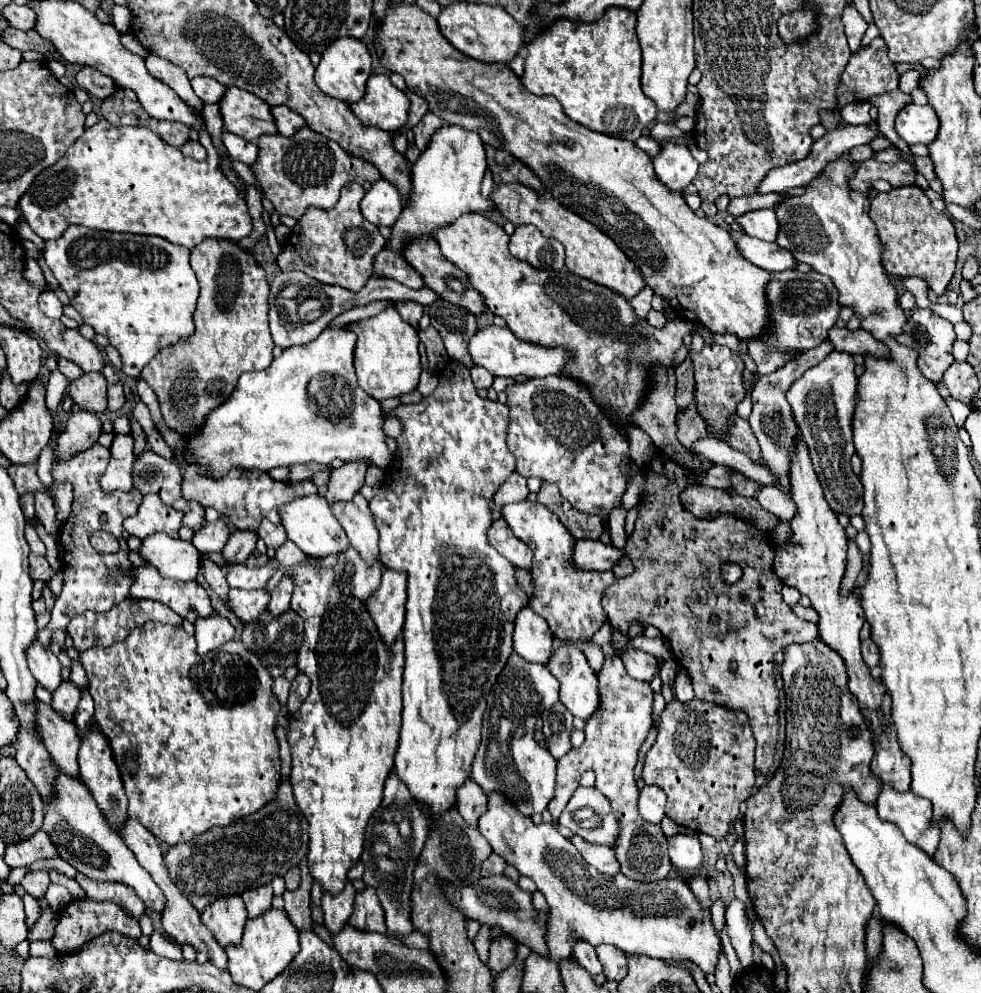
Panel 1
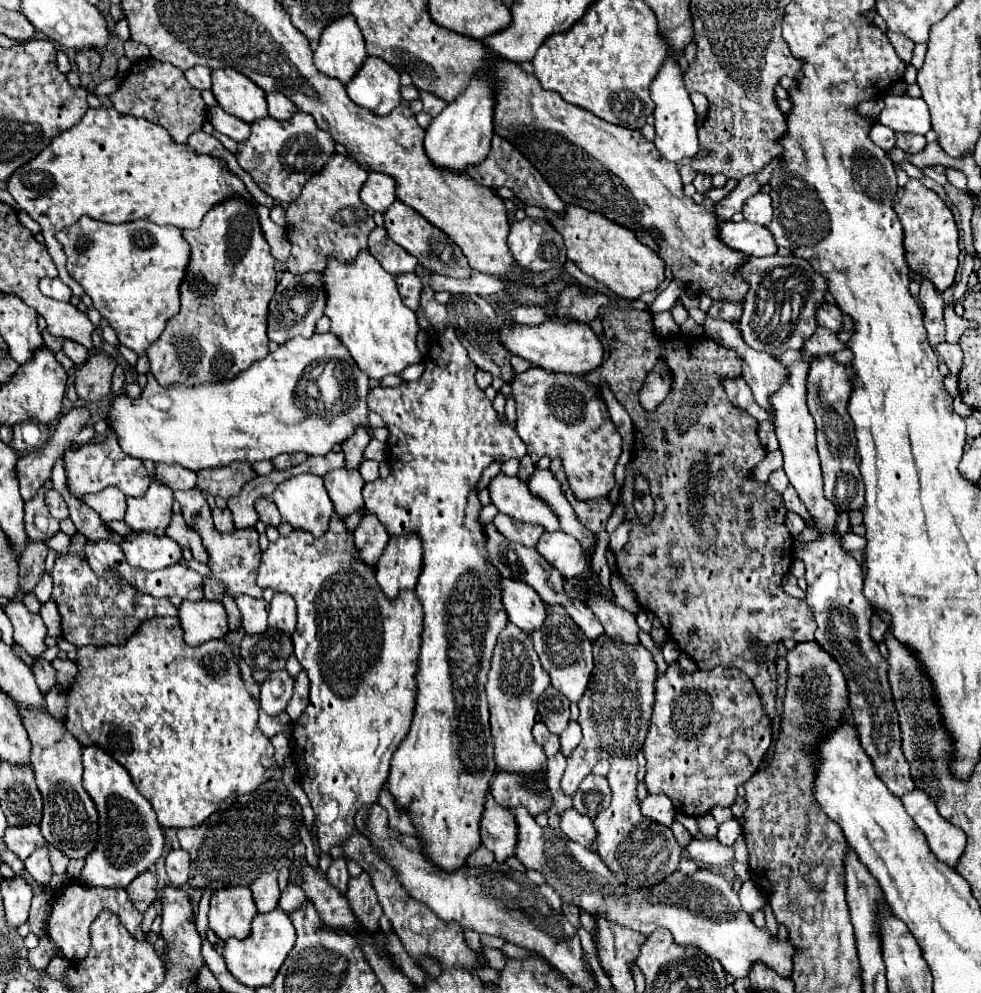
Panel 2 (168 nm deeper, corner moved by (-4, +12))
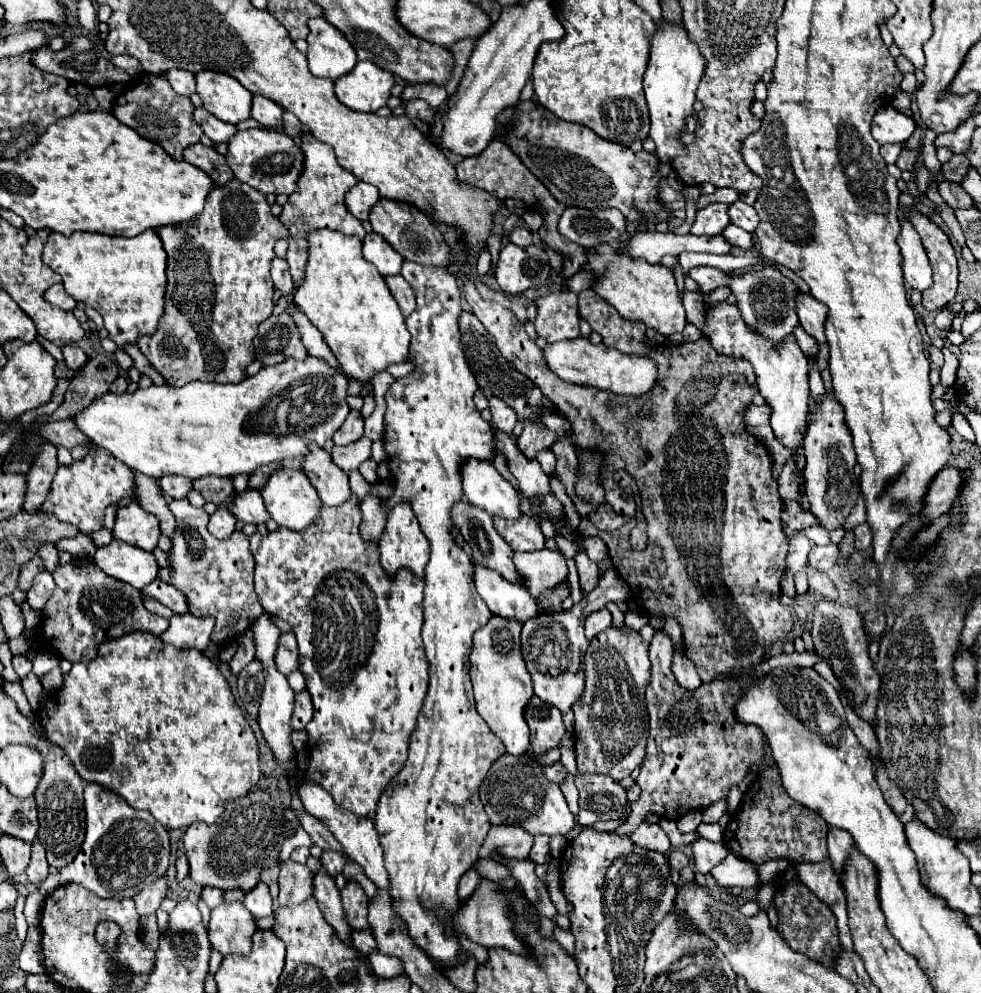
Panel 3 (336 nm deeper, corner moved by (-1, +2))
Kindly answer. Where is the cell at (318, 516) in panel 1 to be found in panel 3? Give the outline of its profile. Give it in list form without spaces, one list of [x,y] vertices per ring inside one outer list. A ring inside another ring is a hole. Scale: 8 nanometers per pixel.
[[[283,467],[279,471],[273,471],[267,479],[265,487],[261,489],[261,497],[265,501],[265,507],[271,515],[271,519],[277,521],[279,527],[287,527],[293,531],[303,531],[307,525],[311,525],[321,509],[321,501],[309,483],[307,475],[297,467]]]

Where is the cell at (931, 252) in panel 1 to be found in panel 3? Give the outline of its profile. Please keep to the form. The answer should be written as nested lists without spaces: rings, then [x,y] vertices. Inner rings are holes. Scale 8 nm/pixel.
[[[909,209],[907,213],[915,231],[921,235],[933,269],[933,285],[921,293],[921,303],[929,311],[939,311],[947,307],[957,295],[957,257],[949,237],[933,221],[929,221],[917,209]]]

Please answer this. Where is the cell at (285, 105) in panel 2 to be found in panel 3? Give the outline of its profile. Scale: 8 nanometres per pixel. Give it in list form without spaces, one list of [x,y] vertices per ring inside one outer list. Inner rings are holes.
[[[255,95],[253,97],[253,107],[251,107],[251,117],[255,121],[259,121],[263,127],[275,127],[275,125],[283,125],[281,121],[283,115],[283,107],[279,107],[277,103],[273,103],[267,97]]]

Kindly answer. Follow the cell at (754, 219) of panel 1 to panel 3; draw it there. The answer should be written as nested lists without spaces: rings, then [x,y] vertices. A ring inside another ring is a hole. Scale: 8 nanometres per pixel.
[[[735,201],[733,205],[729,205],[727,213],[729,213],[731,223],[741,227],[741,229],[745,229],[747,233],[753,233],[757,229],[757,225],[759,225],[757,211],[751,205],[743,203],[743,201]]]

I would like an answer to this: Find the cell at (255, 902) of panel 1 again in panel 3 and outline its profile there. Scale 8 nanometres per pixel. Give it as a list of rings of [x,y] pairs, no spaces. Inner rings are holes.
[[[259,883],[255,889],[251,889],[245,897],[245,907],[251,911],[253,917],[267,917],[273,913],[273,899],[269,895],[269,887],[265,883]]]

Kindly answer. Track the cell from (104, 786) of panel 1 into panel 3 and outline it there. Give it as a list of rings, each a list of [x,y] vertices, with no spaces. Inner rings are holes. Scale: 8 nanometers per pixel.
[[[89,783],[85,787],[85,817],[85,841],[77,857],[71,865],[61,867],[57,875],[49,875],[43,885],[39,885],[43,897],[59,885],[79,883],[97,897],[125,899],[135,897],[145,885],[165,875],[171,859],[169,831],[159,825],[149,811],[135,811],[123,801],[123,797],[101,785]]]

